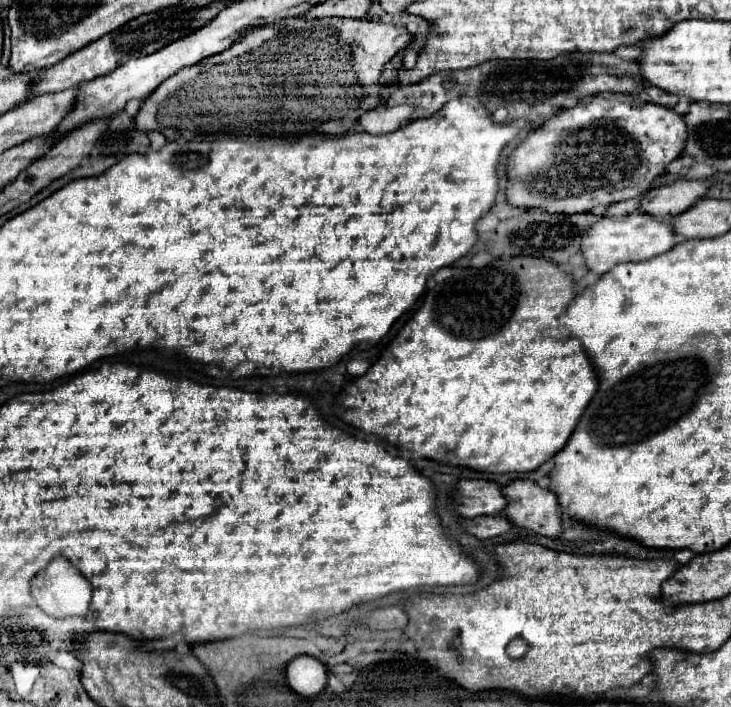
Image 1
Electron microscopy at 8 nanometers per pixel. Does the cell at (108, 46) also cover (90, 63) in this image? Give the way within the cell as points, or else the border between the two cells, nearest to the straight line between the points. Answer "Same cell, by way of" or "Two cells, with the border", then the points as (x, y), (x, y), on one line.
Same cell, by way of (101, 55)

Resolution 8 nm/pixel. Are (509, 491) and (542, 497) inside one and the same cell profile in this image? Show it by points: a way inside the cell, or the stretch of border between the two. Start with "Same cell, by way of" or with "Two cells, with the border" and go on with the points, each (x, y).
Same cell, by way of (527, 491)

